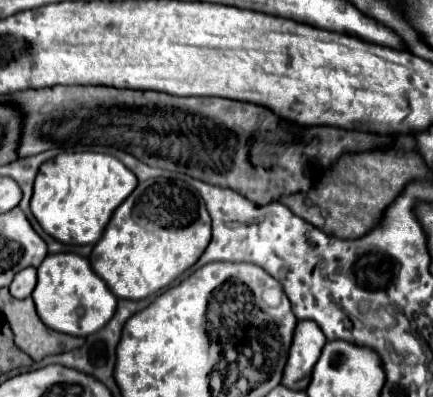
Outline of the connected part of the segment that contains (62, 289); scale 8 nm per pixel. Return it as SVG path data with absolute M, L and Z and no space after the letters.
M67 252L45 256L43 264L37 268L37 288L31 296L43 324L47 324L51 330L71 336L87 336L97 332L111 320L117 308L117 298L93 272L89 260Z

